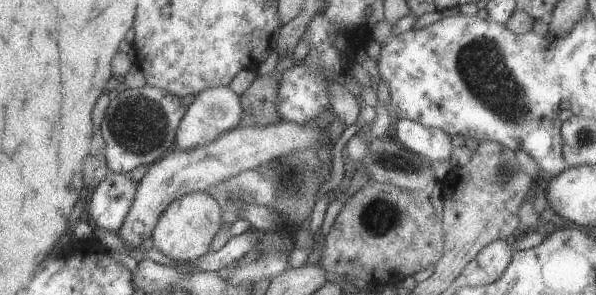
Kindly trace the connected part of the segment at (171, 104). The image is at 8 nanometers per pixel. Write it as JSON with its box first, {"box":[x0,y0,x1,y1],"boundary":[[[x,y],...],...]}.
{"box":[100,85,186,174],"boundary":[[[144,85],[140,88],[125,89],[109,100],[100,129],[105,142],[106,164],[110,172],[124,174],[136,166],[146,166],[163,159],[173,148],[175,132],[186,106],[180,104],[177,96]]]}

